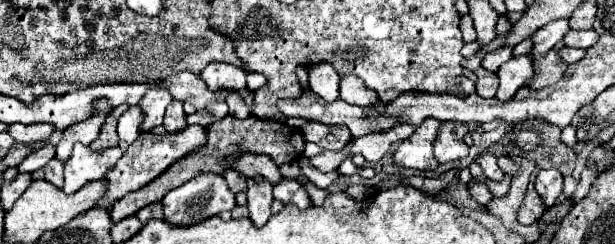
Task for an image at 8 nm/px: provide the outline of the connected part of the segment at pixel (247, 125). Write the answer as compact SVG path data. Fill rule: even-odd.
M226 116L224 120L210 124L206 128L208 142L200 150L194 150L188 156L174 162L172 166L168 166L168 170L164 170L164 174L154 178L154 182L150 182L148 186L136 190L132 194L126 194L120 202L116 202L116 206L110 210L112 222L120 222L120 220L136 214L140 208L144 208L148 204L154 204L154 202L160 202L164 198L164 194L168 194L170 190L182 186L184 182L200 176L200 174L220 174L222 176L232 166L232 158L238 158L240 152L244 152L244 154L248 154L248 152L250 154L266 154L278 166L298 160L304 152L302 132L296 130L296 128L290 128L286 124L278 124L278 128L274 124L276 122L266 122L266 120L260 120L256 116L248 116L244 120L238 120L234 116ZM266 124L270 124L270 126L266 126Z

